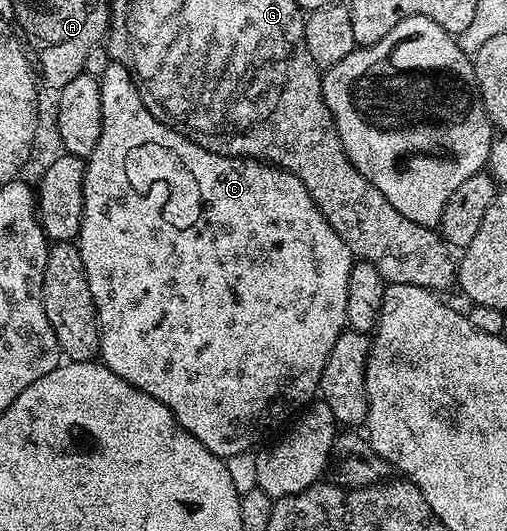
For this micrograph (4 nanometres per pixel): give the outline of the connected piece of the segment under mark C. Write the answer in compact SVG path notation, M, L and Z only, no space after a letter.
M110 61L108 68L104 68L98 83L100 84L102 127L100 128L100 140L96 143L96 148L92 148L90 157L85 159L84 208L82 209L82 223L80 224L80 232L76 239L76 245L80 252L80 260L84 260L84 272L88 276L88 288L92 288L92 300L96 304L100 361L103 366L108 367L112 372L116 372L116 376L120 376L120 380L128 380L128 384L140 388L140 392L148 392L148 396L160 400L160 404L167 406L172 412L172 416L176 416L178 424L183 426L188 432L192 432L192 436L196 436L196 440L200 440L200 444L204 444L204 448L208 448L208 452L212 452L217 458L224 460L228 456L236 456L236 452L254 450L259 445L257 442L277 422L284 421L289 414L291 416L297 415L319 393L324 364L328 360L328 352L332 352L332 344L336 344L336 340L342 335L342 331L347 329L348 276L354 270L356 259L351 254L348 244L344 244L344 240L340 240L340 236L334 231L332 224L328 224L328 220L322 215L320 208L312 200L312 196L308 196L308 188L304 188L304 184L291 170L282 170L279 166L272 166L265 160L257 158L233 158L230 154L217 154L208 148L204 148L199 142L194 141L193 138L183 133L181 129L167 124L159 115L153 114L147 108L132 75L129 74L128 68L124 68L124 64Z

